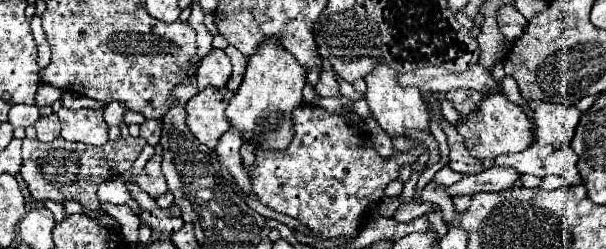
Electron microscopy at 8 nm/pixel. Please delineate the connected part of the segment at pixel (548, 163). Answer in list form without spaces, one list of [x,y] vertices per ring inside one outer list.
[[[542,102],[534,108],[534,122],[538,128],[538,142],[530,148],[526,148],[524,152],[518,154],[504,154],[504,156],[496,156],[494,164],[496,166],[510,166],[520,174],[534,174],[538,178],[542,176],[550,176],[556,174],[560,178],[564,178],[564,182],[568,186],[578,186],[578,184],[586,184],[576,168],[578,156],[570,146],[570,140],[574,136],[576,124],[580,120],[582,112],[576,106],[564,106],[564,104],[550,104],[550,102]]]

